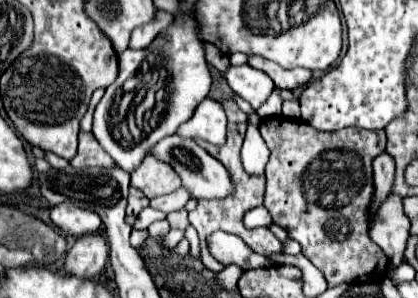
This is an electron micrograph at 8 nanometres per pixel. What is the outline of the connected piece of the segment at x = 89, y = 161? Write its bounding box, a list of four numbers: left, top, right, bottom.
[71,129,117,169]

